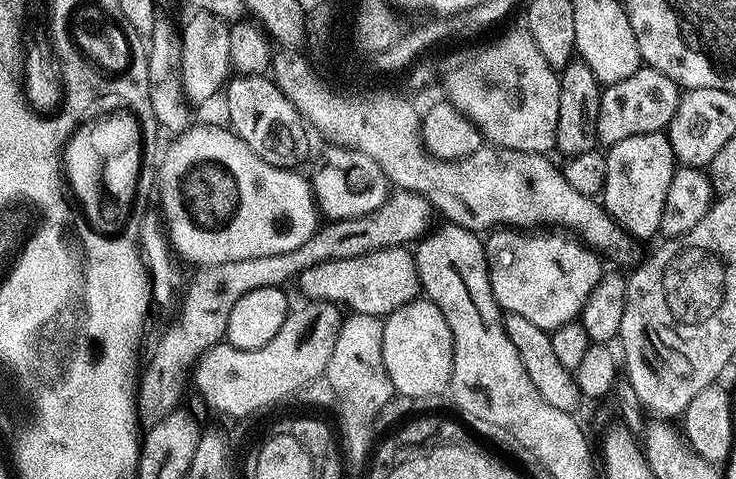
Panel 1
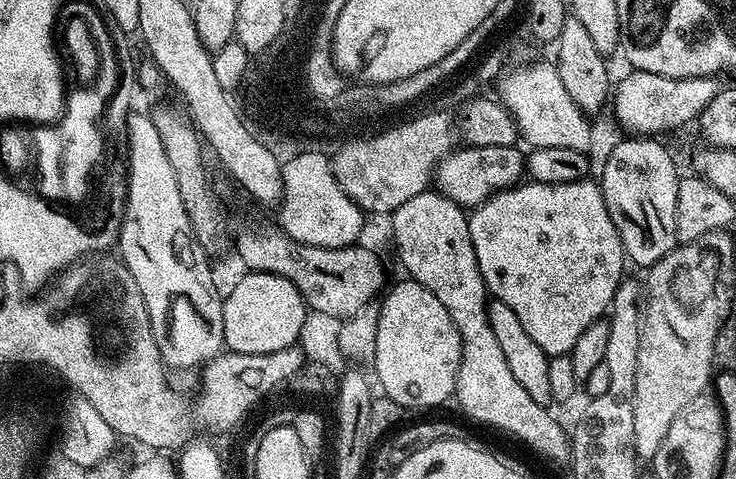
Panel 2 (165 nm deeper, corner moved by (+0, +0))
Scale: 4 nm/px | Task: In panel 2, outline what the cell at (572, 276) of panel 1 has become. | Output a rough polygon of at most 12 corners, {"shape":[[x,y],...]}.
{"shape":[[592,178],[471,209],[484,287],[550,358],[611,309],[622,238]]}

